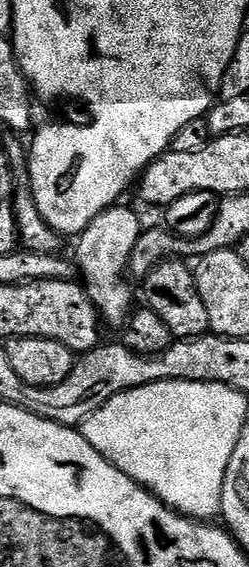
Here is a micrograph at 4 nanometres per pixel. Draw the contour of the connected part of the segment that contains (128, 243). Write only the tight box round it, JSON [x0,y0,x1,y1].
[76,204,144,327]

